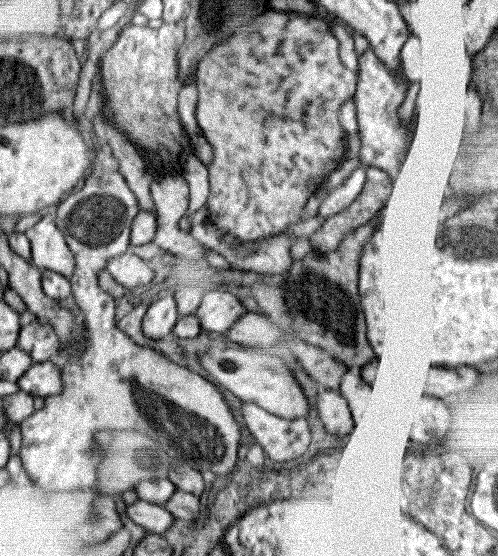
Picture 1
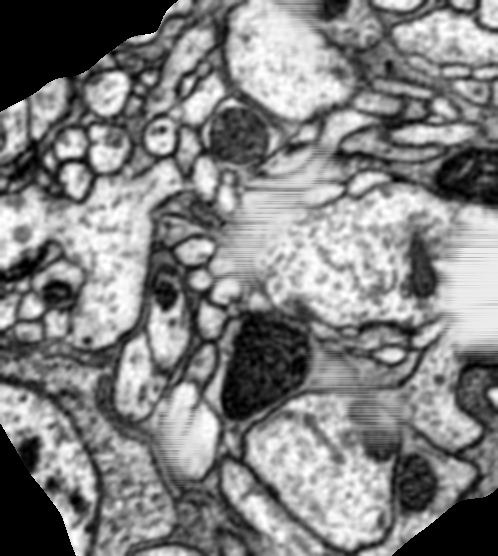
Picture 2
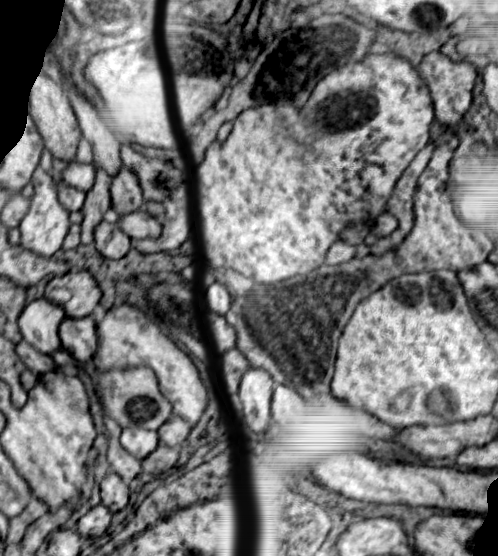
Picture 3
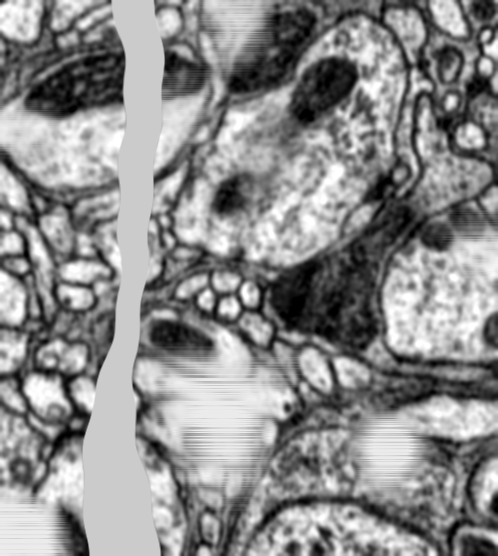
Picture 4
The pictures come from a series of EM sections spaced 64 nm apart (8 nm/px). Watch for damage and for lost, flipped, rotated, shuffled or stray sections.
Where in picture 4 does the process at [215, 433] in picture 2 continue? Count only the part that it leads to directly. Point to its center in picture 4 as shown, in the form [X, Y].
[351, 373]

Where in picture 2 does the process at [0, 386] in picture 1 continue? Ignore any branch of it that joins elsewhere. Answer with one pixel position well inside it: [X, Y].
[48, 164]

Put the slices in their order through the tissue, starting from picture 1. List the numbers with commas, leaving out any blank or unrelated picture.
1, 2, 3, 4

